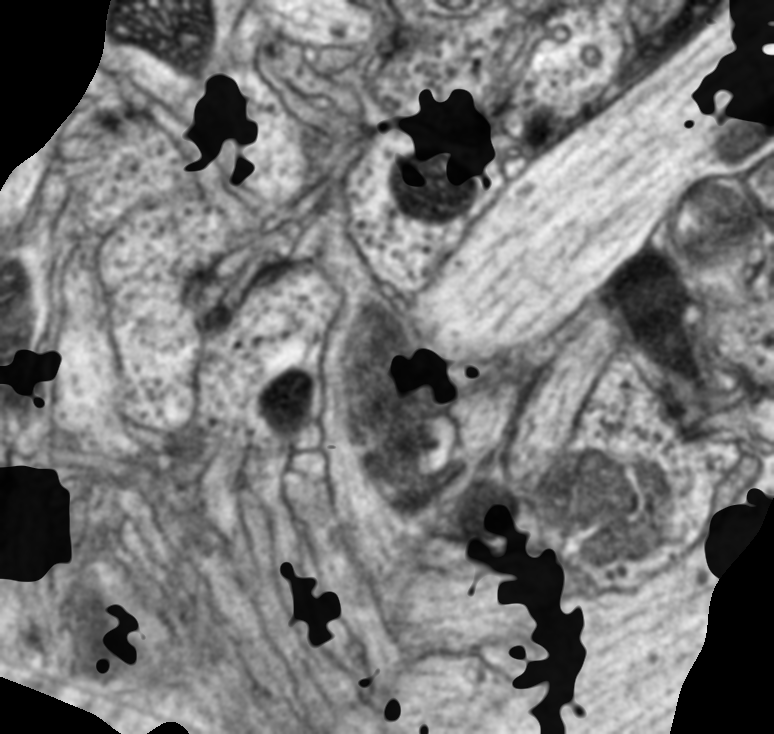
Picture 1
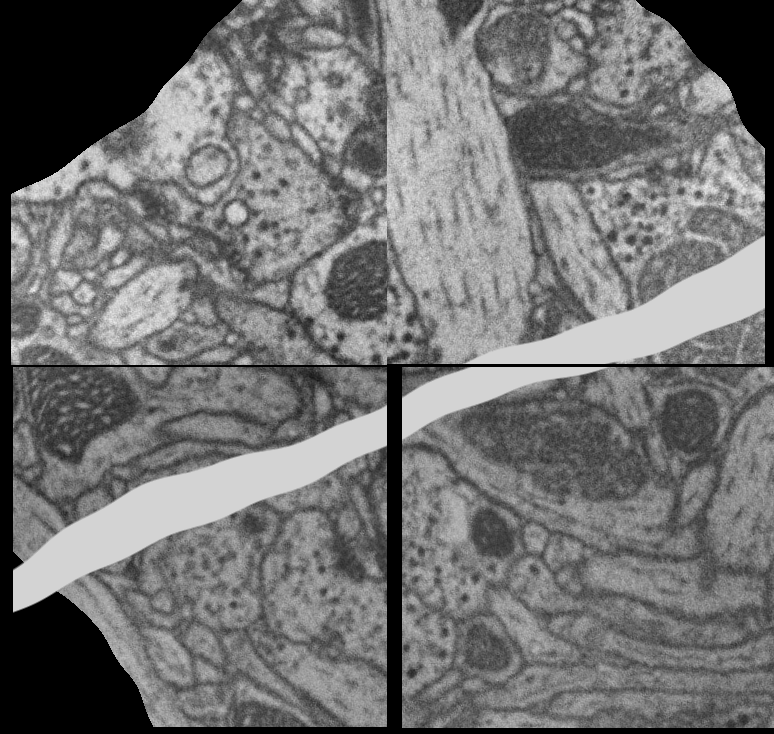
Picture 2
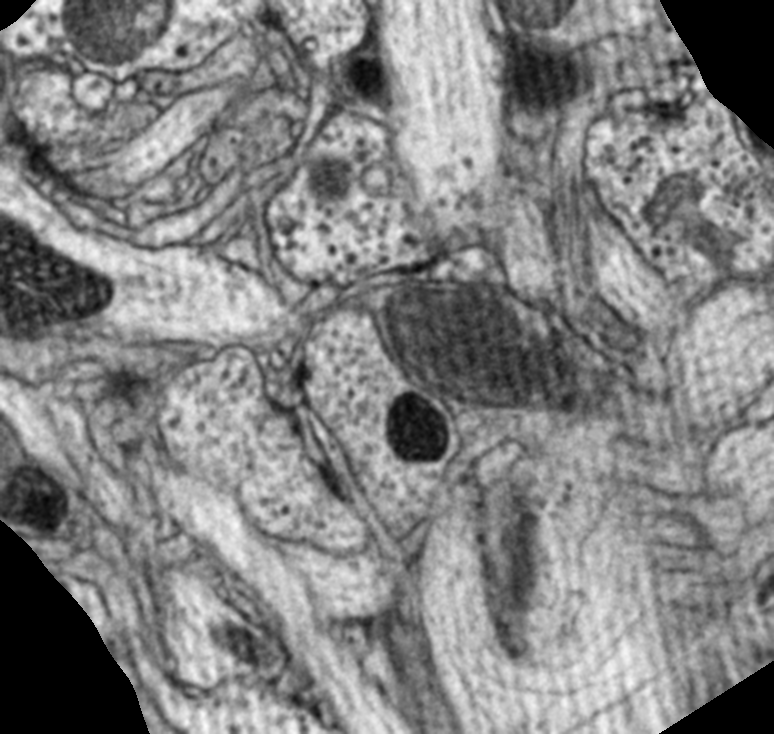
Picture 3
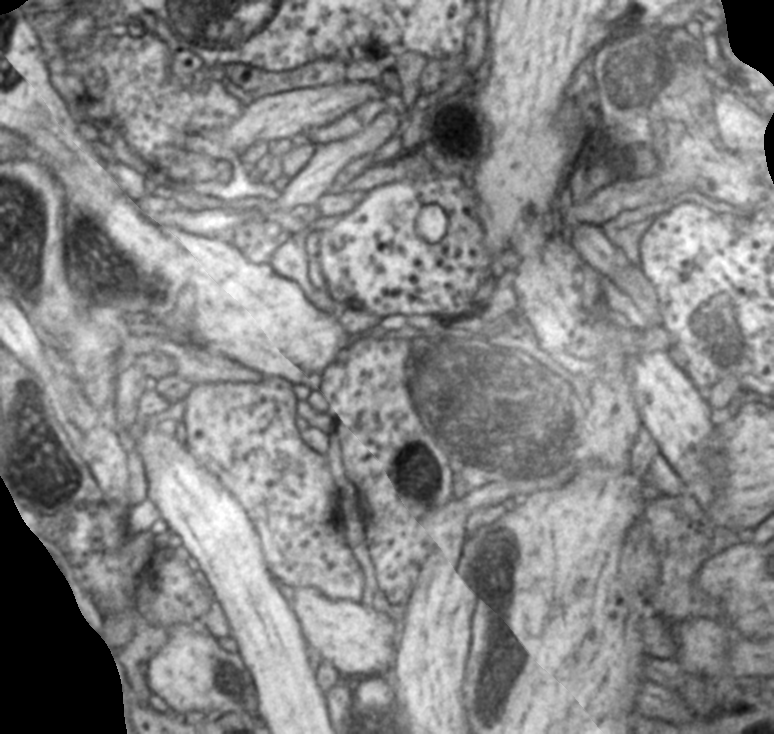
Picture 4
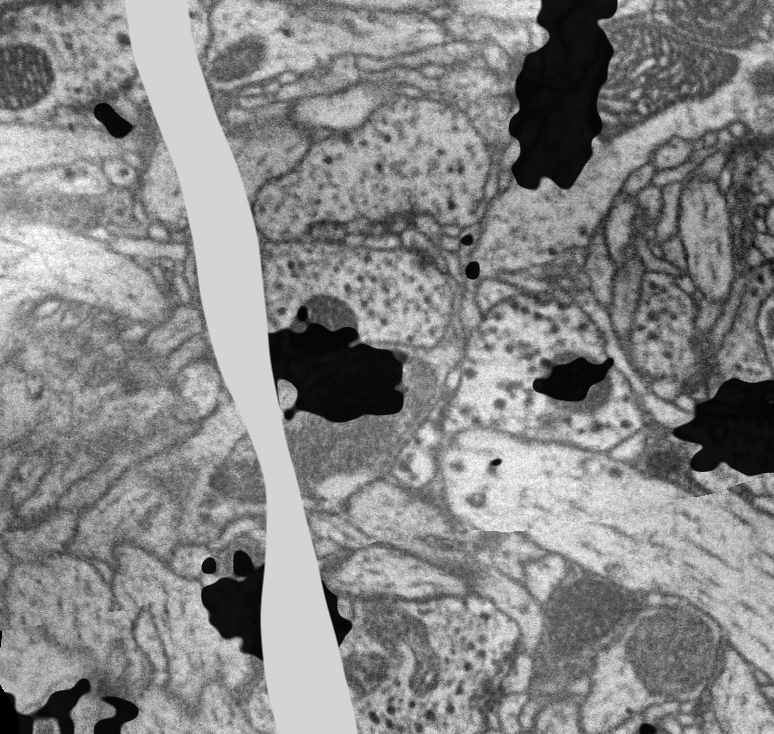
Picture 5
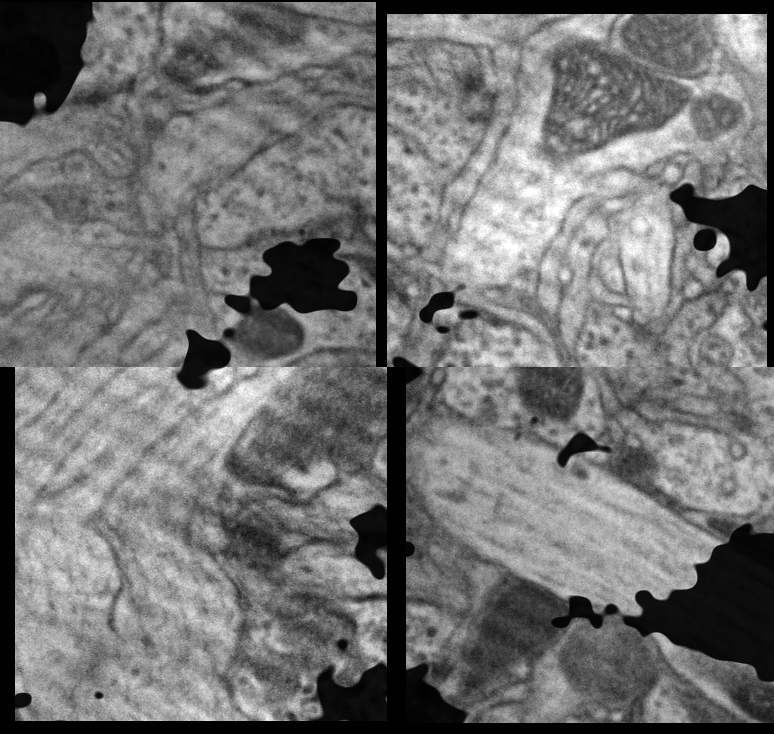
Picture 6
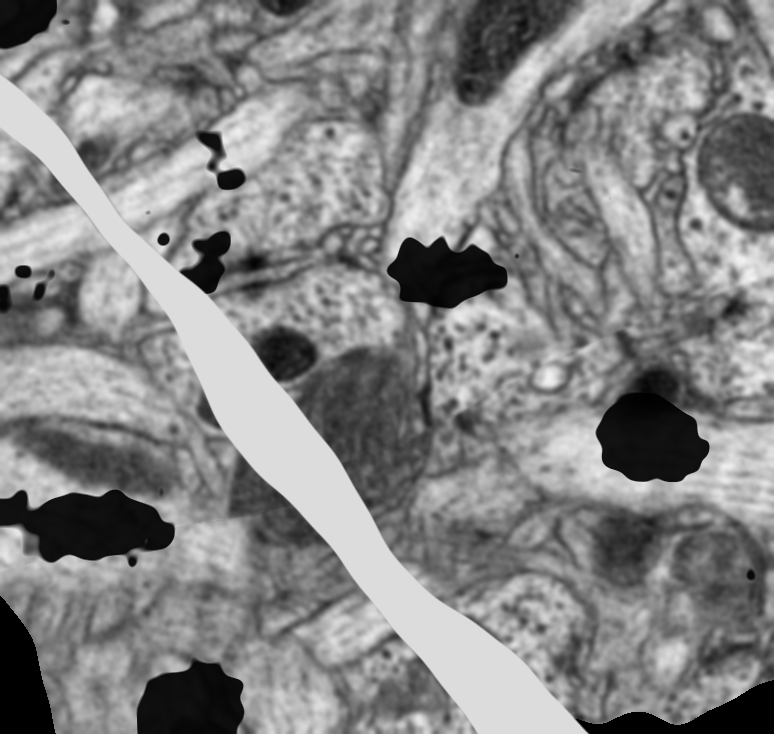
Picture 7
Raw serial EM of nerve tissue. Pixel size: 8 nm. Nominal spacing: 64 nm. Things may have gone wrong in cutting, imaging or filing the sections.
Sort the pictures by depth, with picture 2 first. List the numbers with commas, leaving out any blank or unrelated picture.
2, 1, 6, 5, 3, 7, 4

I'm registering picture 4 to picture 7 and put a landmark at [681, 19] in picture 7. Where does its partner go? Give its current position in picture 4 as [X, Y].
[70, 66]

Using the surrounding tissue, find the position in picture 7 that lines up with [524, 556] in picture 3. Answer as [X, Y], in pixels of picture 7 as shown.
[90, 465]

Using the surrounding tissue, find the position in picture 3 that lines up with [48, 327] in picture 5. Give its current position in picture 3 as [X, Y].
[525, 628]

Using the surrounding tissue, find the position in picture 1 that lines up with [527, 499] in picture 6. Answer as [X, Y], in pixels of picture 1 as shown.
[534, 247]

